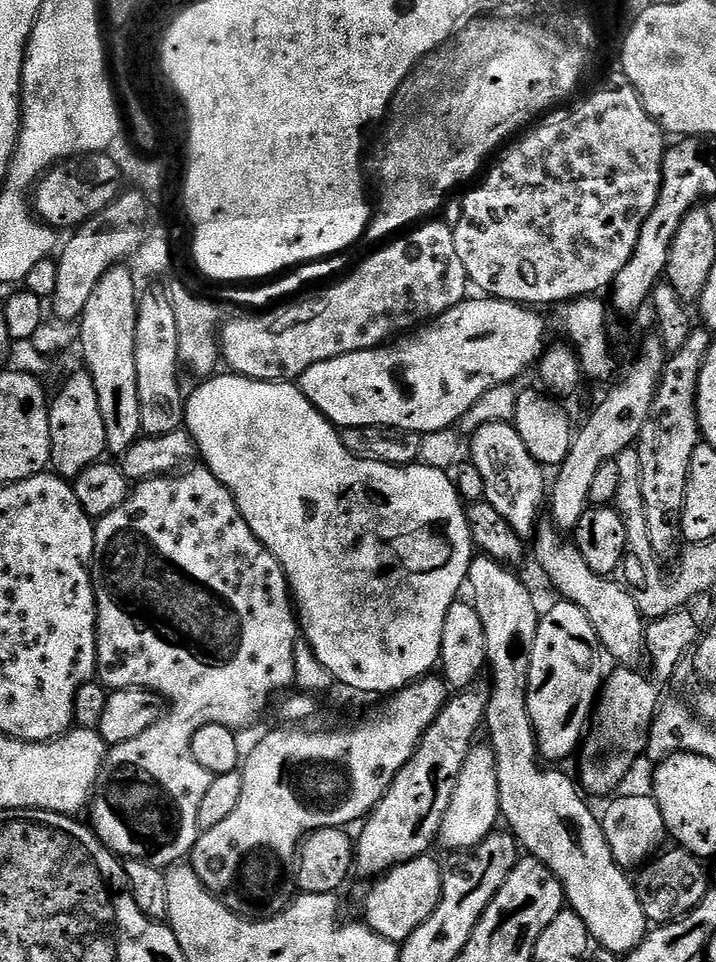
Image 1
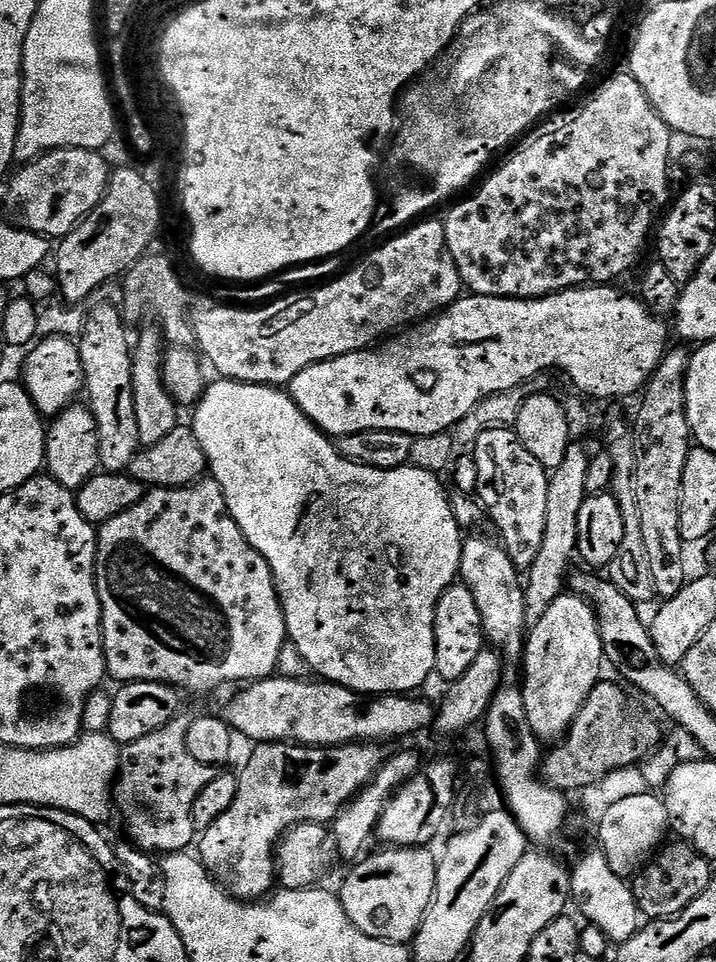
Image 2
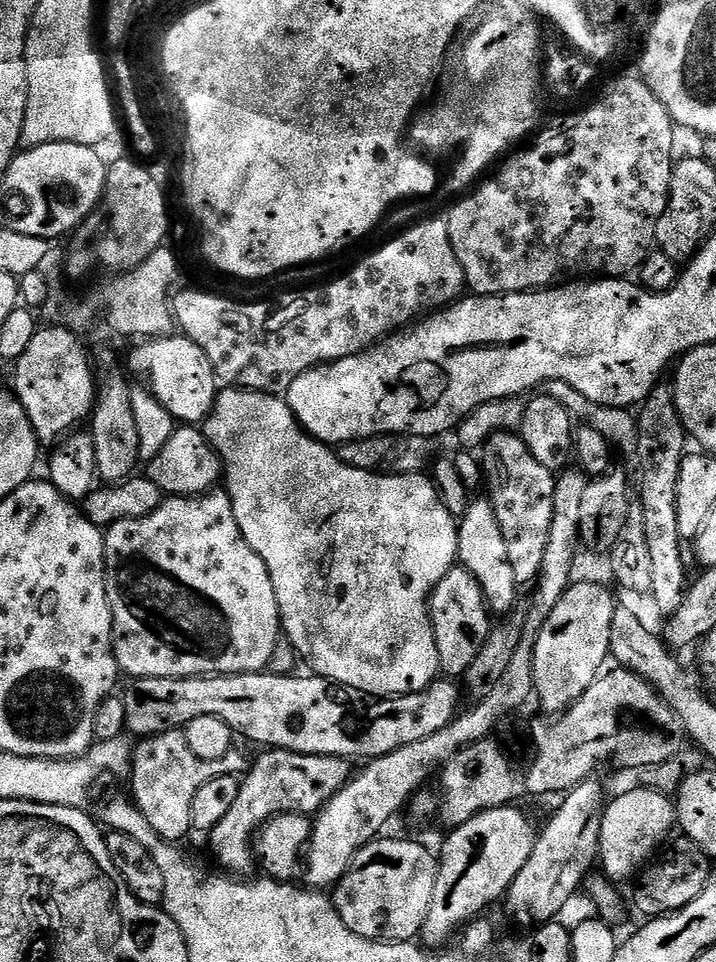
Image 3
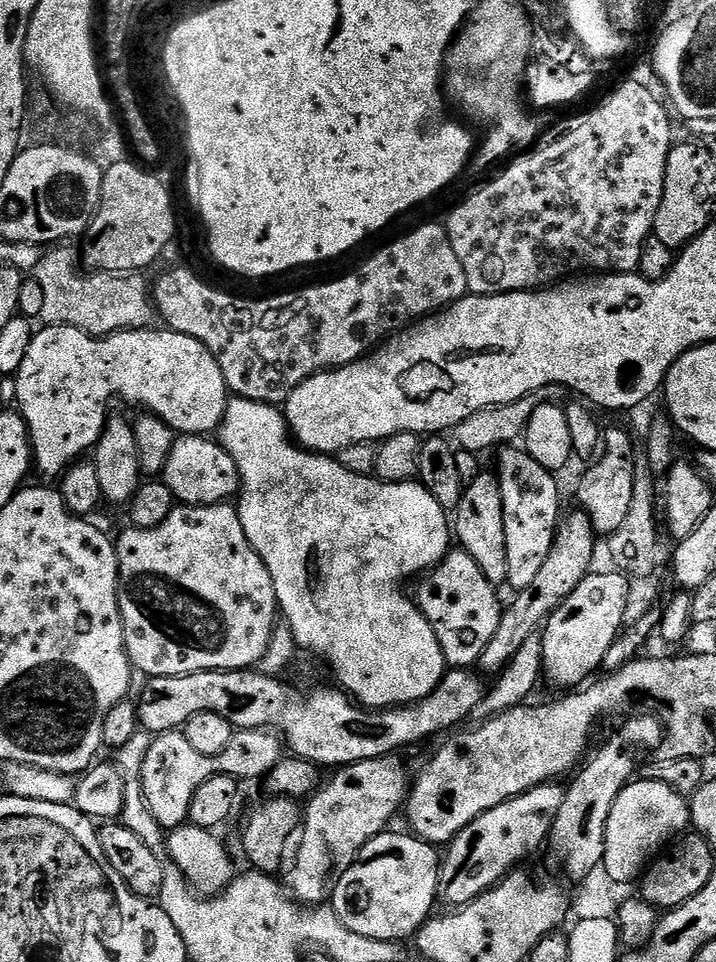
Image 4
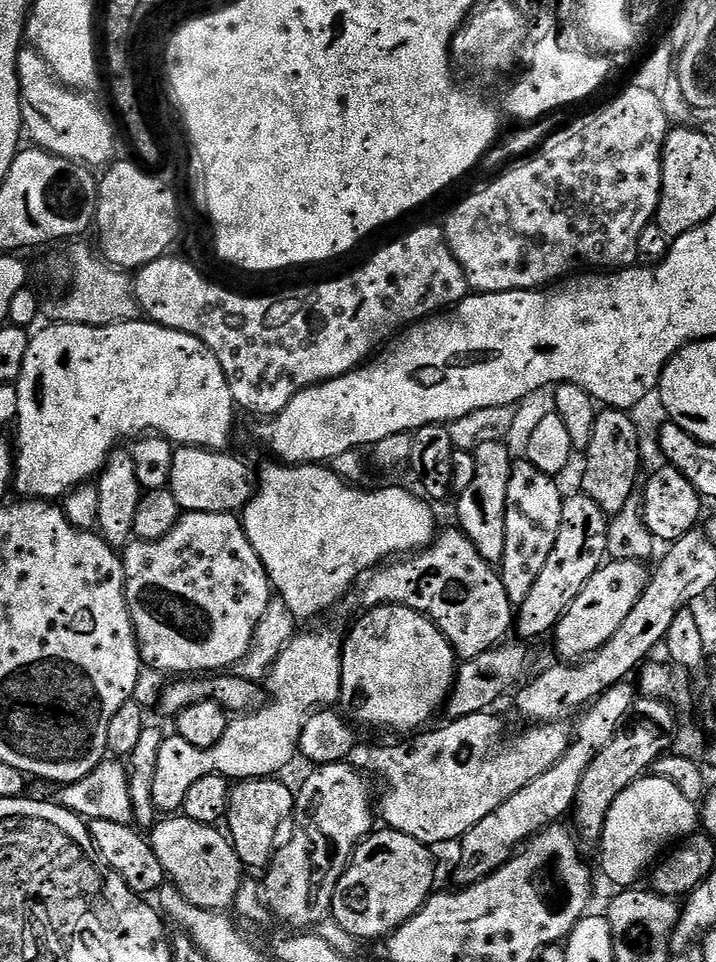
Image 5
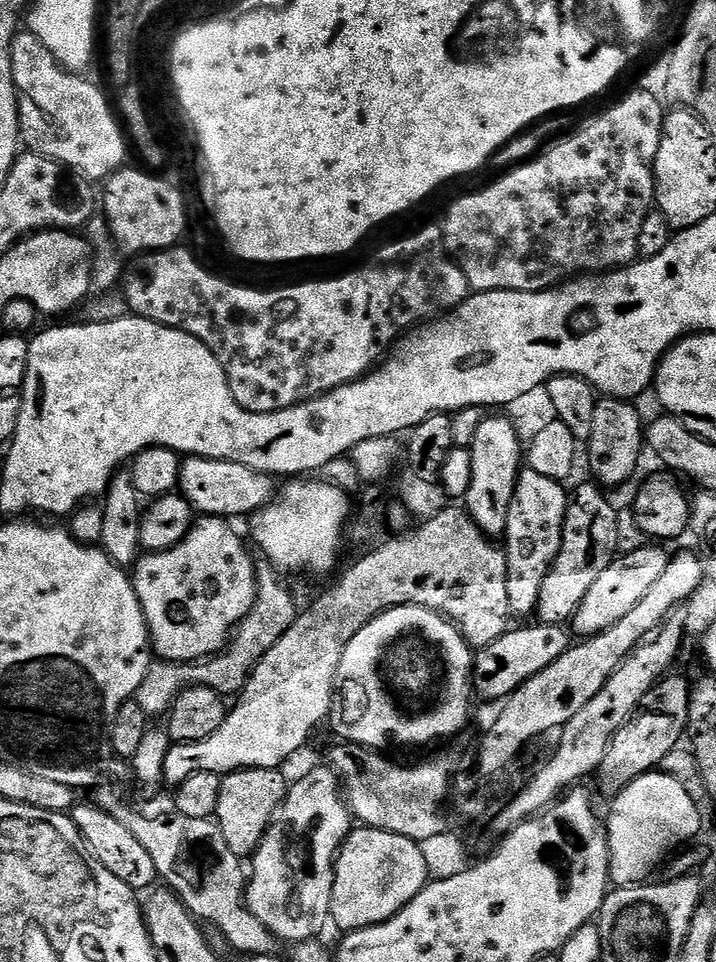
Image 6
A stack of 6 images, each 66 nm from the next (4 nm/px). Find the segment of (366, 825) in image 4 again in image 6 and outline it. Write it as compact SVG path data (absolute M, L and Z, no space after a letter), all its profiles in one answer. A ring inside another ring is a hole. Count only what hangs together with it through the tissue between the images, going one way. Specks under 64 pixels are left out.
M331 767L312 768L300 781L288 789L284 805L276 814L275 823L264 835L264 841L251 857L250 875L246 880L246 903L248 909L276 936L277 941L288 940L289 945L304 940L315 940L324 927L329 927L332 914L332 891L336 873L336 857L344 847L345 840L354 831L354 817L340 786L340 780Z

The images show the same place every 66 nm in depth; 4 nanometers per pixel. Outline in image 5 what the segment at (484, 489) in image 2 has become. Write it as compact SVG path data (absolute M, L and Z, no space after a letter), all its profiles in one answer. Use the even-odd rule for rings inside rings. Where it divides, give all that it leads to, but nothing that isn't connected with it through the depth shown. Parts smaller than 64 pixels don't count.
M526 458L513 463L510 474L510 486L506 490L508 505L506 506L506 550L502 554L498 571L502 578L502 586L506 586L506 594L513 606L526 602L526 594L534 587L538 574L542 574L542 566L546 566L546 558L550 558L550 550L554 550L554 542L558 539L558 526L562 523L562 502L565 493L560 492L553 477L542 474Z

